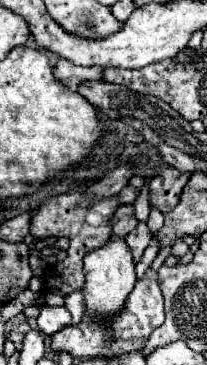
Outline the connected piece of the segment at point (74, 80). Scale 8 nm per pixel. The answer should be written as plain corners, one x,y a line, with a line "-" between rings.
61,58
55,68
53,68
53,74
59,82
63,82
69,90
77,92
79,84
81,82
87,82
87,80
101,80
101,68
99,66
75,66
73,62

